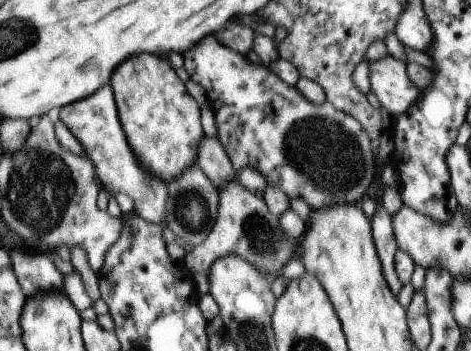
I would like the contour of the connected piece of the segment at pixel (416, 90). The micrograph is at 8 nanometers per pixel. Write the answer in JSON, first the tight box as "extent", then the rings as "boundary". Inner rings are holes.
{"extent":[370,53,423,117],"boundary":[[[387,53],[382,60],[370,61],[370,67],[372,92],[394,117],[407,114],[422,97],[423,90],[409,78],[406,63]]]}

